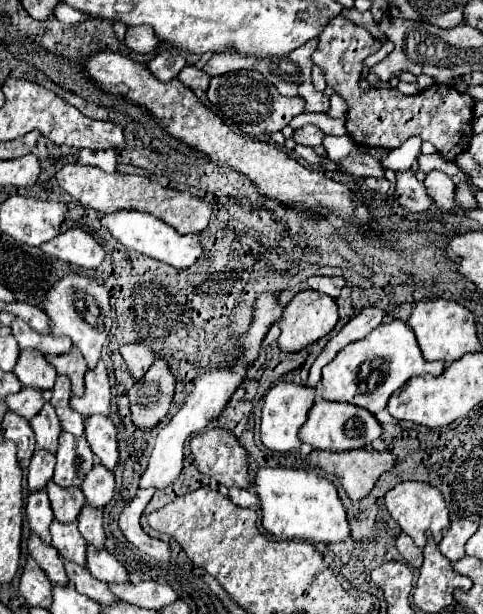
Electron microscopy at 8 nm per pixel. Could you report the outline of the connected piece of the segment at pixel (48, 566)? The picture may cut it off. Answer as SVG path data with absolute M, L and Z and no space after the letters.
M31 534L29 542L27 542L27 548L29 548L29 554L33 556L33 560L43 568L43 572L47 574L47 578L53 584L61 584L61 586L69 584L69 578L65 576L63 560L53 546L43 544L43 540L37 534Z

